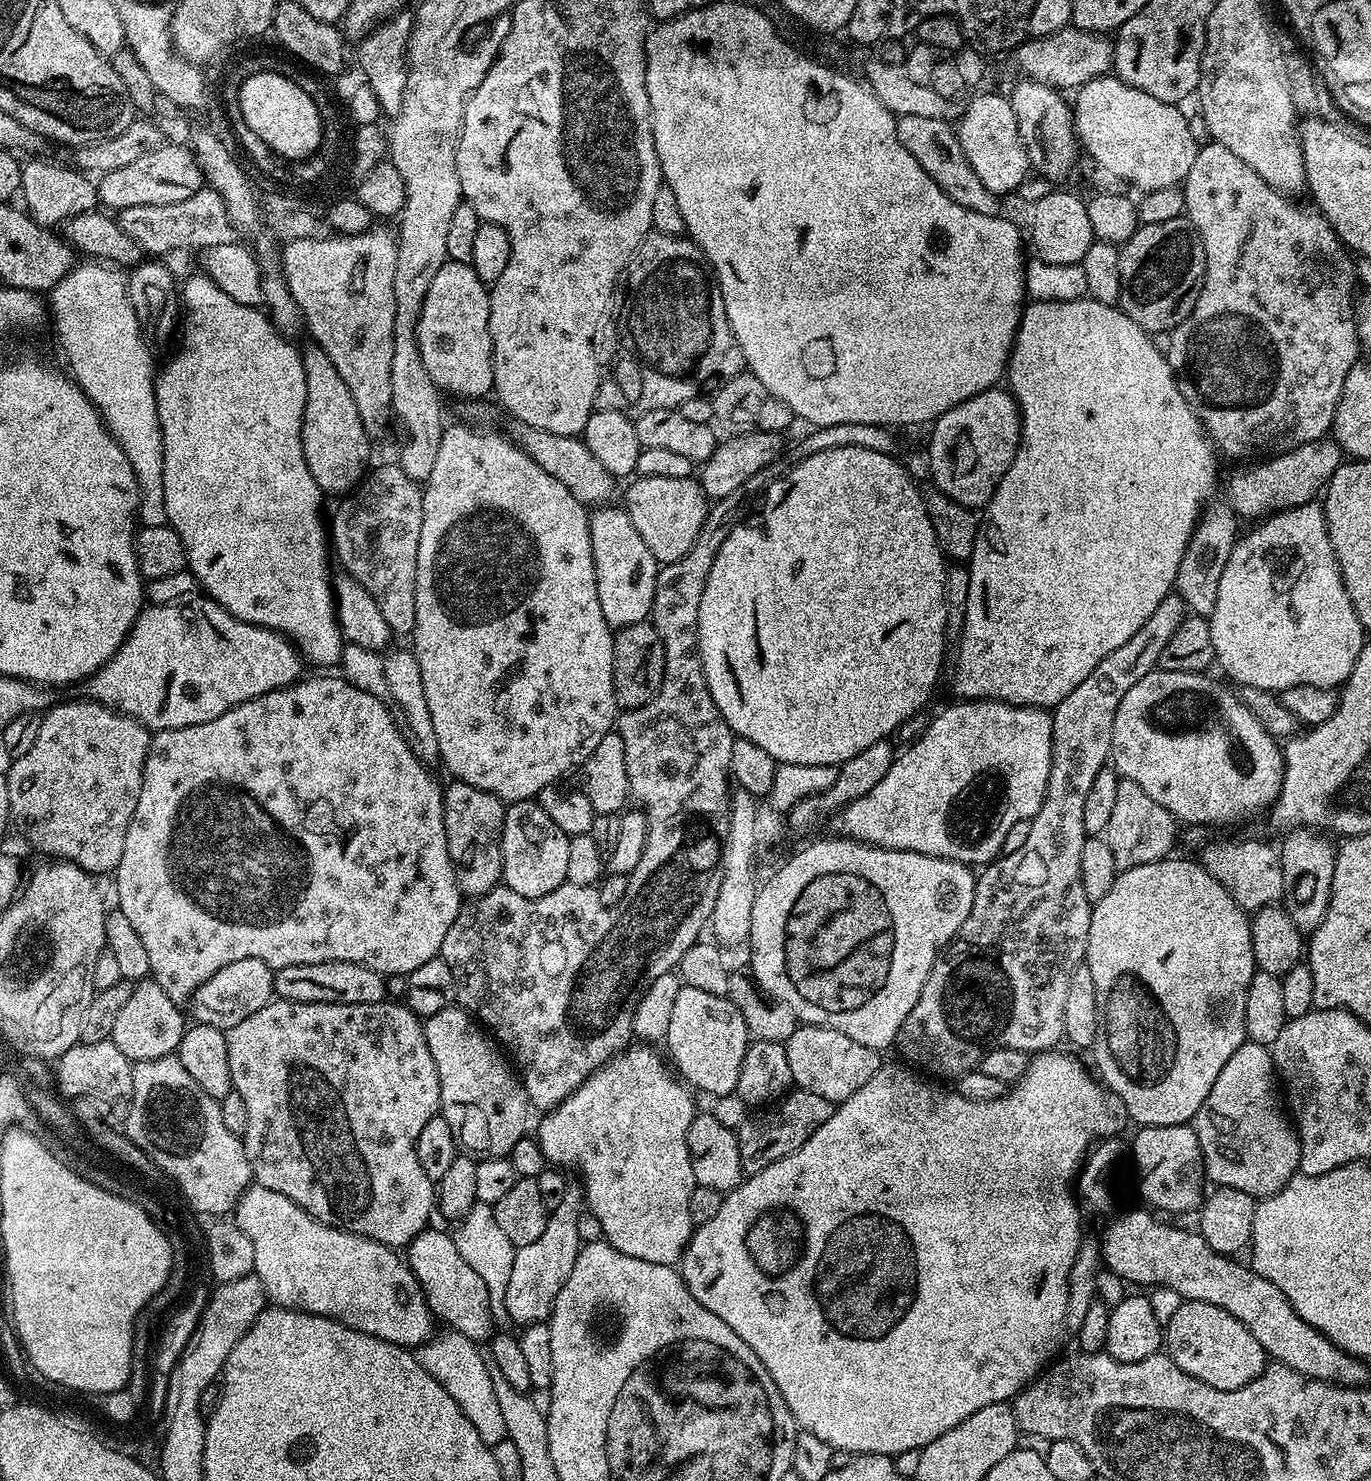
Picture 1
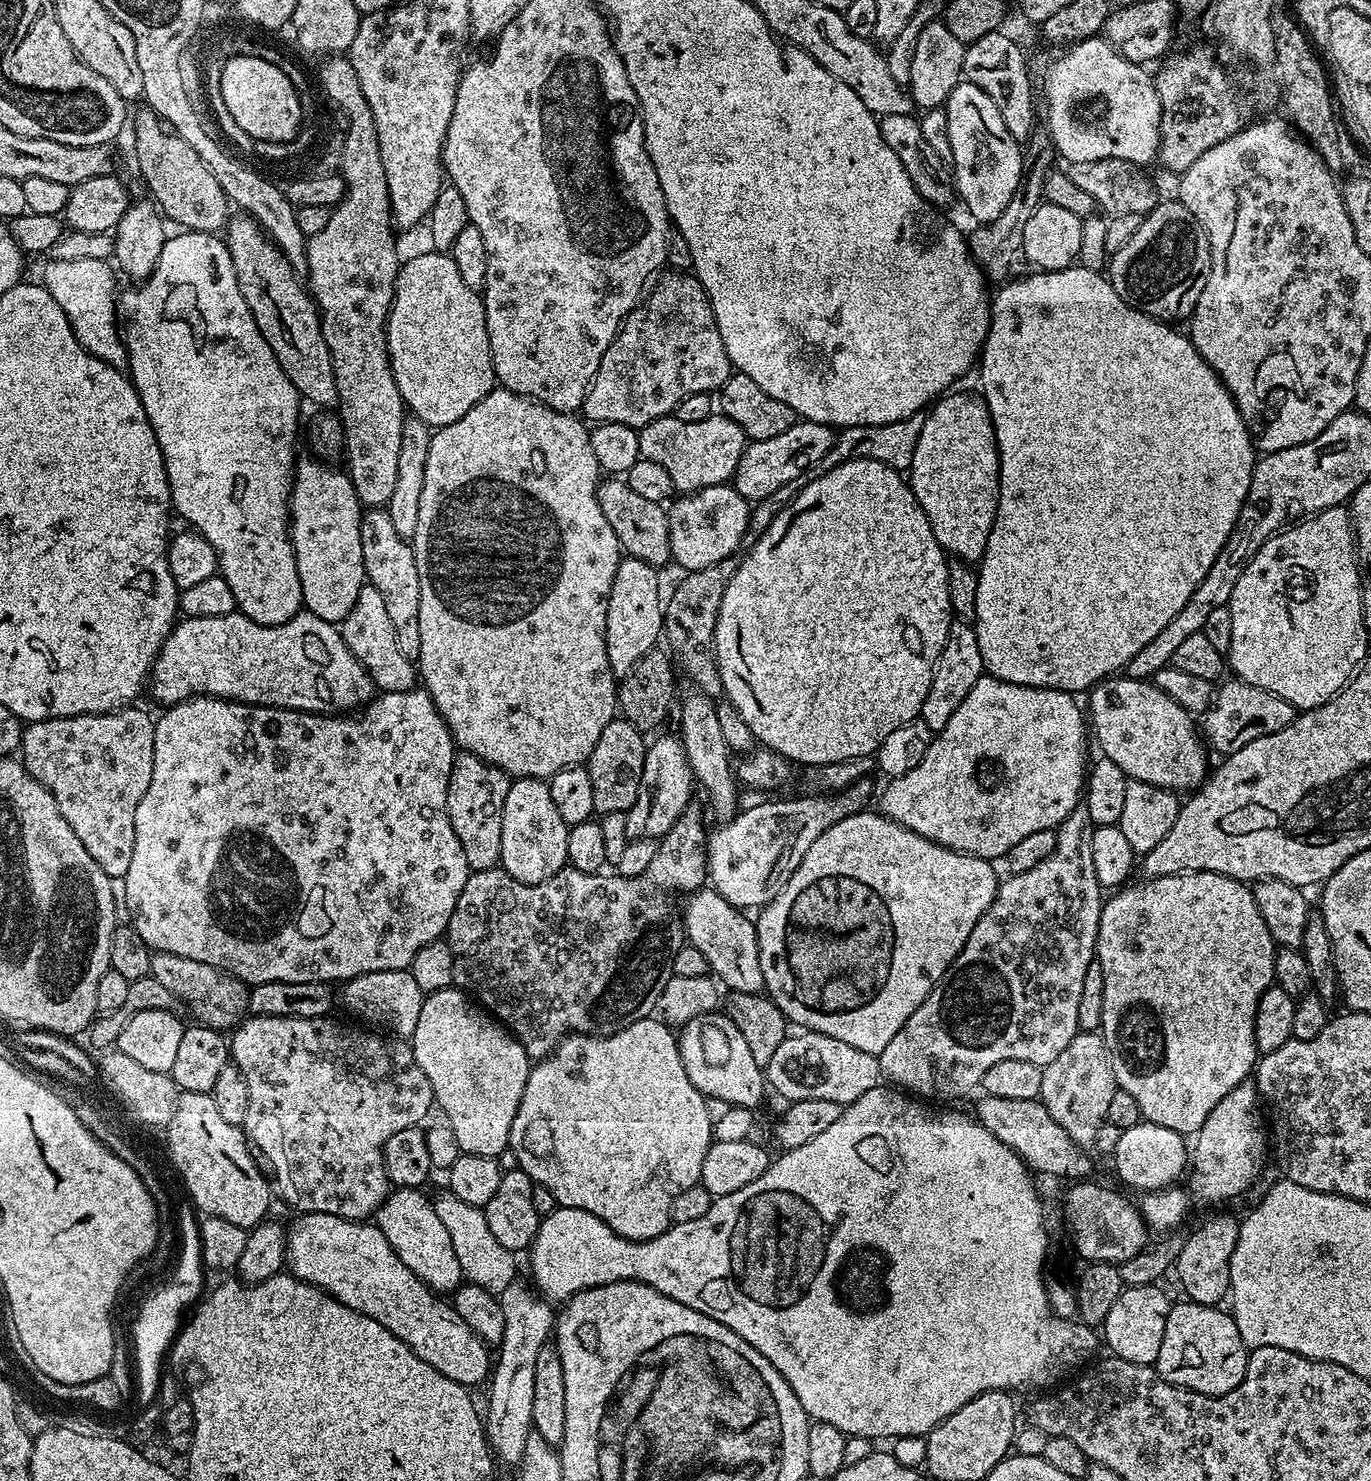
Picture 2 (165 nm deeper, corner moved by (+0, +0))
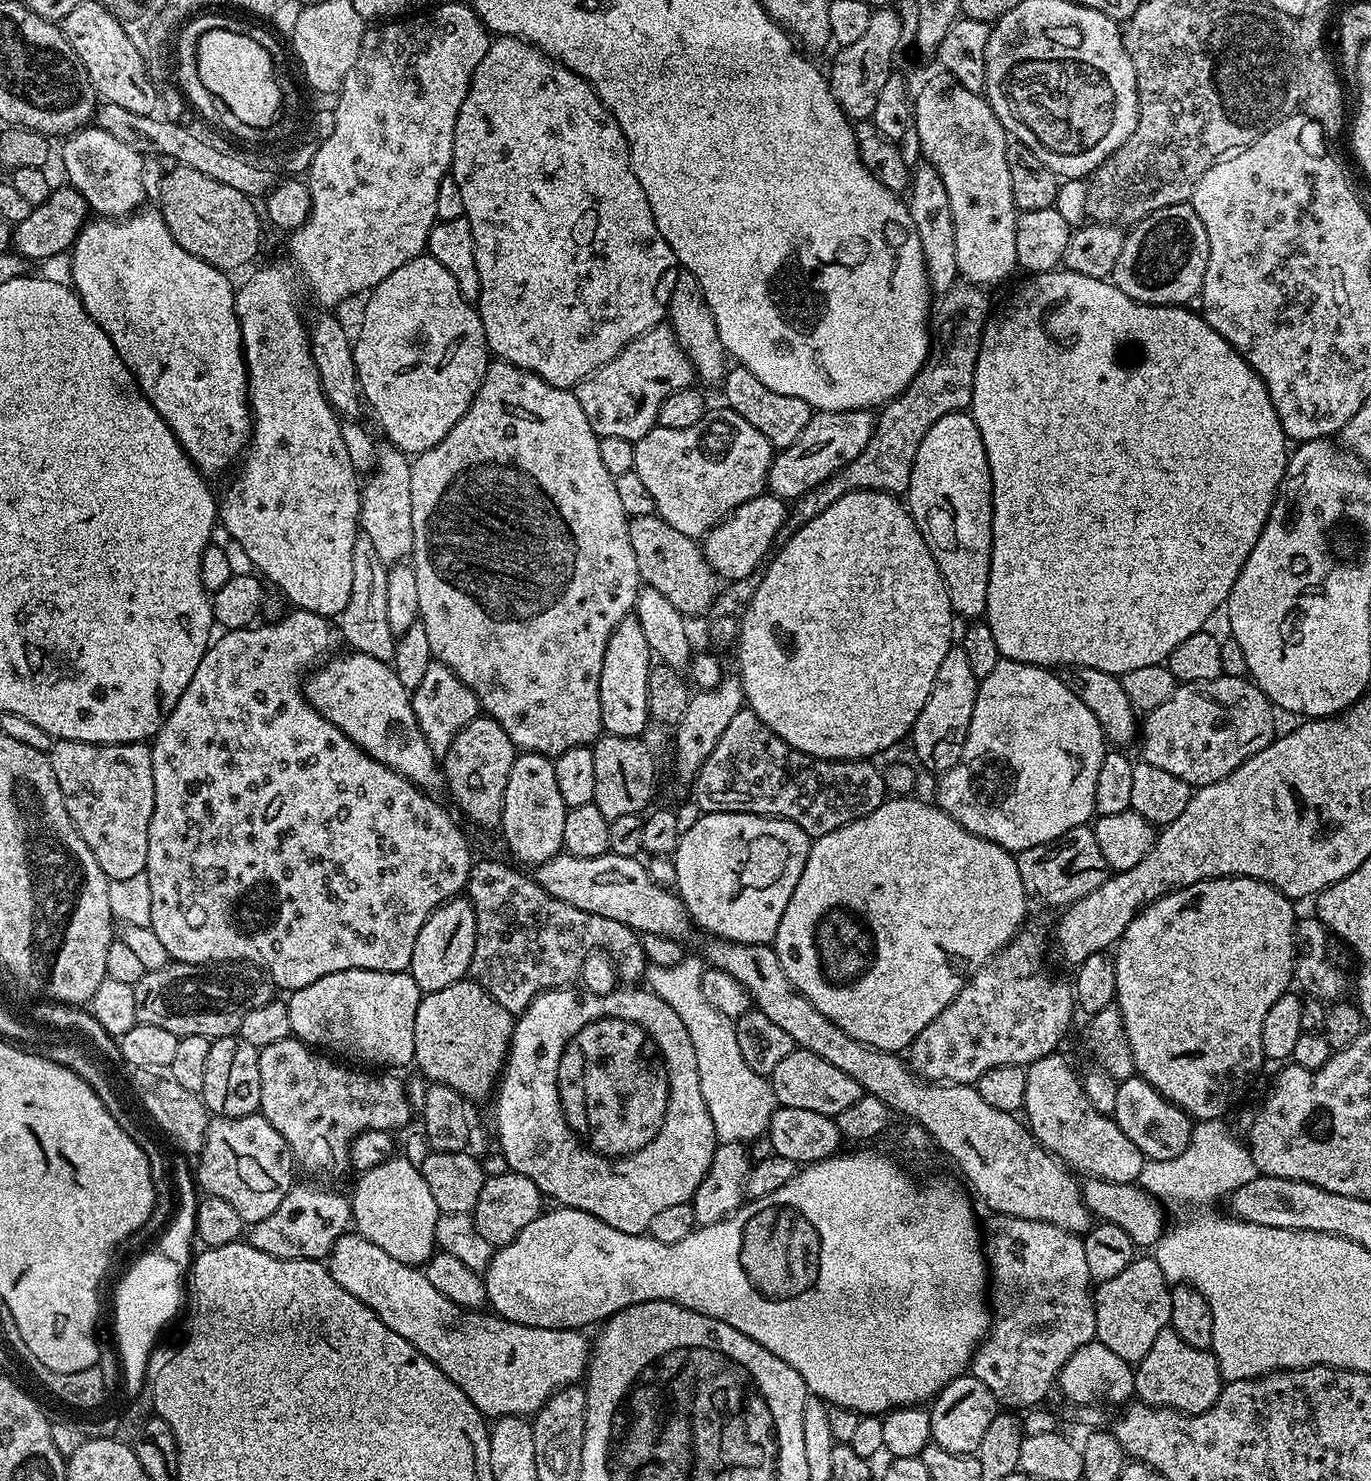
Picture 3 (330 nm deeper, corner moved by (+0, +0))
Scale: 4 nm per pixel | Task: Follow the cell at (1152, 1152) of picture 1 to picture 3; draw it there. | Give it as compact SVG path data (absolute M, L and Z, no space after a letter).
M1060 1055L1043 1056L1027 1065L1022 1112L1028 1115L1028 1131L1046 1151L1077 1173L1085 1172L1085 1177L1119 1184L1137 1183L1146 1157L1134 1142L1130 1142L1130 1138L1126 1138L1126 1134L1122 1134L1112 1116L1104 1116L1090 1106L1090 1098L1086 1098L1082 1091L1081 1077L1072 1073L1067 1058Z

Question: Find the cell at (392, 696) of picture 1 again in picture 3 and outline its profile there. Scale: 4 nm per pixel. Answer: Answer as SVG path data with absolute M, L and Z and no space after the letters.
M363 534L357 535L352 551L354 558L354 583L350 585L350 602L346 602L346 610L342 610L338 617L338 632L353 652L370 654L370 658L391 662L396 649L396 637L390 630L390 622L386 618L386 582L388 568L378 558L374 550L374 542Z

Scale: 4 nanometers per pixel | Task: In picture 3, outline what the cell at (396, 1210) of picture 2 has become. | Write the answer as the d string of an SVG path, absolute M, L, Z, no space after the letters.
M396 1154L382 1166L359 1173L358 1179L356 1189L350 1193L355 1231L374 1242L374 1246L386 1250L390 1258L398 1258L398 1262L413 1266L427 1264L438 1248L435 1227L441 1210L434 1202L434 1194L430 1194L430 1186L426 1186L426 1178L422 1178L420 1169L403 1155Z

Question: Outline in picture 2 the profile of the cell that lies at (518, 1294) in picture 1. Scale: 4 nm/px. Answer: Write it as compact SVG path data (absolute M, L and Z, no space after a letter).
M516 1278L506 1286L498 1296L502 1306L502 1318L506 1318L506 1334L498 1345L500 1357L495 1357L494 1367L487 1381L488 1388L488 1416L486 1412L486 1435L488 1447L492 1449L493 1457L504 1464L519 1465L522 1454L526 1450L526 1438L533 1435L532 1415L534 1414L534 1370L538 1363L538 1353L549 1343L554 1332L554 1325L558 1319L553 1305L545 1300L531 1283Z

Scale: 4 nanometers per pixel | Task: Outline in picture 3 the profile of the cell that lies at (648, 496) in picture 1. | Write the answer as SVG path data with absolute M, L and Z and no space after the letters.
M761 494L750 498L750 502L742 502L742 506L734 509L732 515L713 526L708 535L703 537L704 560L710 562L717 577L724 579L725 576L725 581L728 582L744 580L753 575L773 551L777 543L776 535L785 531L789 511L789 505L785 501L771 494Z

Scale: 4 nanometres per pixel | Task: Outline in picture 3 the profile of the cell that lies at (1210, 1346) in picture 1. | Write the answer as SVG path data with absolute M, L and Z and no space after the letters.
M1165 1330L1154 1338L1154 1346L1150 1346L1146 1358L1135 1365L1134 1371L1135 1395L1143 1403L1153 1404L1156 1408L1172 1408L1188 1416L1197 1416L1210 1410L1220 1396L1222 1377L1215 1356L1209 1349L1186 1346L1186 1342L1171 1330Z

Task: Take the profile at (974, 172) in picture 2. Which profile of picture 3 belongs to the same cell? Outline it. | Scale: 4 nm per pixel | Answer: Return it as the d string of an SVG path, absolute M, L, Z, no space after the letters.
M935 74L914 99L914 125L923 159L936 167L950 194L960 276L977 286L1002 283L1018 268L1014 250L1018 209L1006 167L1009 137L1004 127L981 93L966 90L947 74Z

